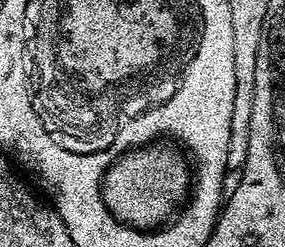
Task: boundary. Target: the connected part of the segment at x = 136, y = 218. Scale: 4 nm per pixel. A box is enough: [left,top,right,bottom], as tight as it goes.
[101,142,193,230]

